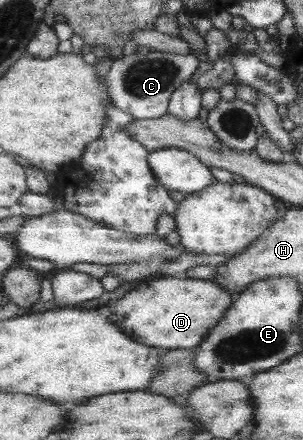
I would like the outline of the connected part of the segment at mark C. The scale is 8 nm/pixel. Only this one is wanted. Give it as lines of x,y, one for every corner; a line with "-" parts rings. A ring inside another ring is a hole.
155,51
141,55
135,52
114,62
106,79
107,90
114,104
131,113
135,120
159,119
169,114
172,95
197,73
199,66
200,59
191,53
175,55

